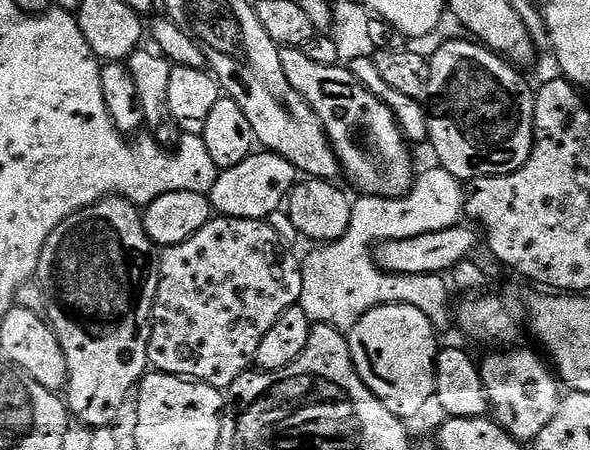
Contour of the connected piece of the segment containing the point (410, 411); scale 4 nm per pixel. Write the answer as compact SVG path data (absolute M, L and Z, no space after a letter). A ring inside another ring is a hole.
M386 303L383 307L374 307L347 335L347 344L353 357L353 365L361 377L361 381L370 391L380 399L389 409L389 413L398 419L411 421L414 415L419 415L427 407L427 402L432 402L435 394L435 335L437 329L421 313L421 309L413 309L413 305L404 303Z

